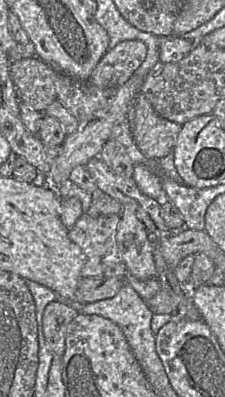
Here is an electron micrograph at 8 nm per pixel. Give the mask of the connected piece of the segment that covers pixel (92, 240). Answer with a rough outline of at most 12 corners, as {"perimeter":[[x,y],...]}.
{"perimeter":[[84,213],[69,229],[82,277],[128,271],[117,247],[119,214]]}

